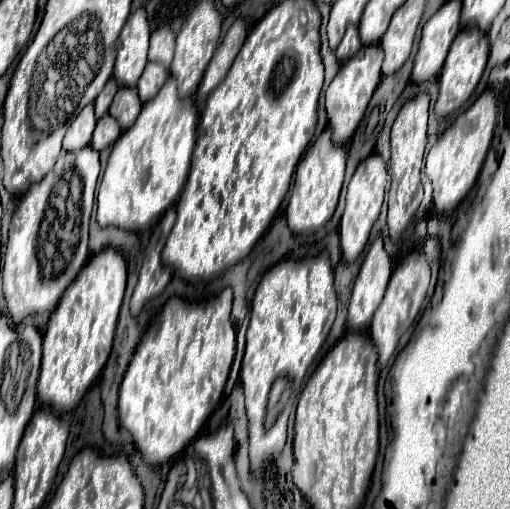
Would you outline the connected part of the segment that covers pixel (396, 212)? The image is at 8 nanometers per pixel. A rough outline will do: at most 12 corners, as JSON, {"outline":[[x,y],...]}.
{"outline":[[429,96],[405,102],[391,128],[389,236],[421,198]]}

